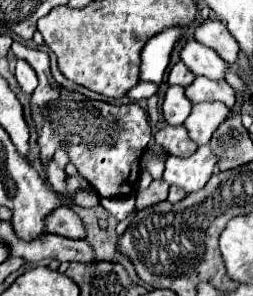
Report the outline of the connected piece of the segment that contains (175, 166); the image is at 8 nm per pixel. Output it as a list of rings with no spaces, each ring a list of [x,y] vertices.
[[[199,146],[195,154],[189,158],[169,156],[165,162],[163,180],[191,194],[191,192],[201,190],[207,184],[209,176],[213,174],[215,164],[217,164],[215,152],[209,146]]]

